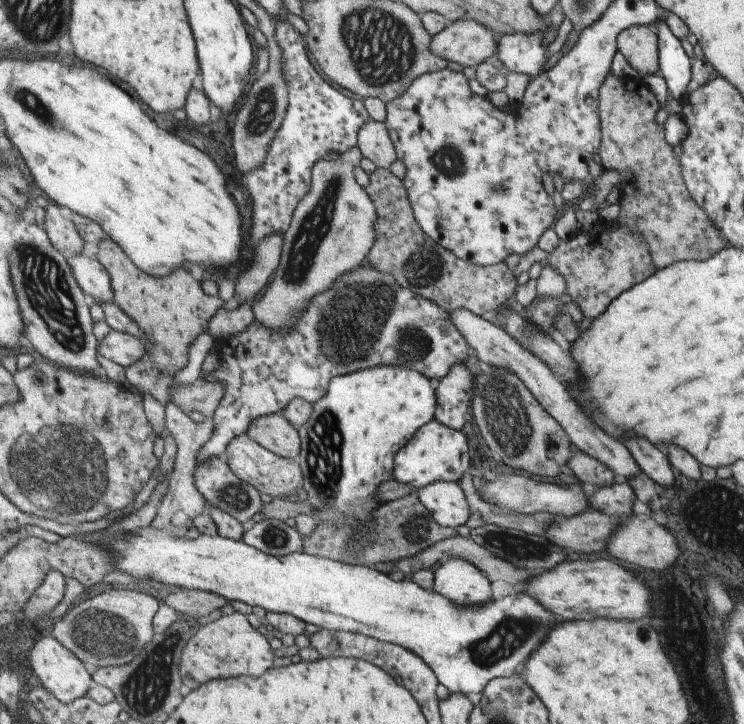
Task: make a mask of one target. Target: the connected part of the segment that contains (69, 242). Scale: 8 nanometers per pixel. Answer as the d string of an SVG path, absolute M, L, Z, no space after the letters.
M49 204L45 210L45 228L55 248L68 257L82 254L85 240L75 222L65 218L55 204Z

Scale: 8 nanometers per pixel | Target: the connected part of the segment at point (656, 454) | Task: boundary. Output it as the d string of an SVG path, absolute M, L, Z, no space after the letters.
M641 436L623 440L623 442L649 478L663 486L675 486L675 474L671 468L673 466L666 453L661 452L655 444L651 444L647 438L641 438Z

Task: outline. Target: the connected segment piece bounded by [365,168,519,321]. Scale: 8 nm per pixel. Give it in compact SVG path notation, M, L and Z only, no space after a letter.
M377 168L369 179L370 183L365 190L373 198L379 212L379 234L368 256L369 264L385 274L393 274L399 284L422 293L450 313L461 308L491 321L502 304L516 296L519 286L517 277L507 264L472 264L440 245L423 230L415 216L406 185L391 169Z

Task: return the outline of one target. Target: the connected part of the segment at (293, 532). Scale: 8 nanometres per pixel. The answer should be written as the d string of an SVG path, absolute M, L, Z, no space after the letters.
M264 519L244 532L244 541L273 556L287 556L305 550L304 538L295 527L279 519Z

